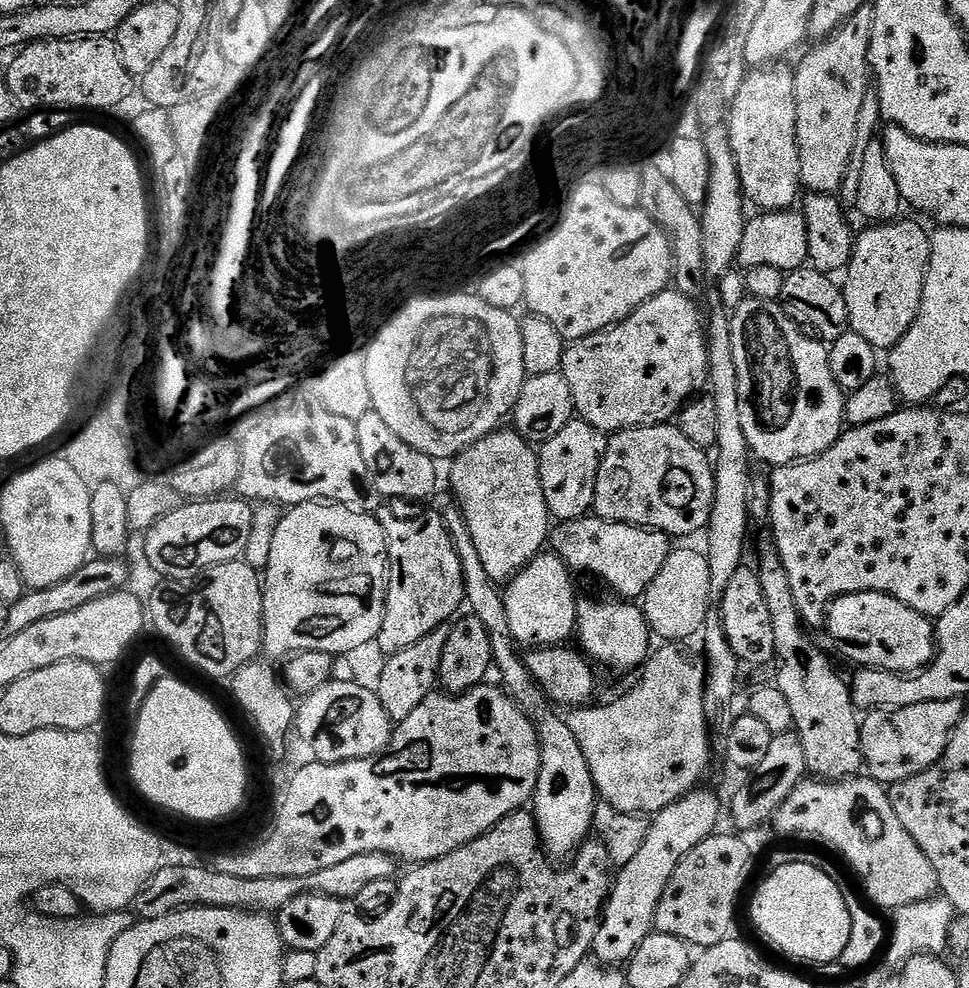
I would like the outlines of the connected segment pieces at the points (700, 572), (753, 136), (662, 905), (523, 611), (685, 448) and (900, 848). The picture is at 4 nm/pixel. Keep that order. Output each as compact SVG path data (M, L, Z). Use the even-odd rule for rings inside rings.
M692 548L673 550L662 570L658 570L658 578L650 582L642 597L644 617L648 620L651 635L661 636L664 642L684 642L680 640L690 639L695 632L697 635L704 627L712 603L707 555Z
M787 63L751 69L733 98L726 131L745 199L761 211L789 211L800 191L795 71Z
M713 834L698 842L678 862L674 874L670 874L670 882L666 882L666 890L662 890L656 911L655 931L677 936L696 950L718 946L718 942L729 939L728 931L736 920L736 903L752 872L752 848L744 841L747 839L740 834L720 835Z
M541 554L507 581L502 595L510 634L517 645L533 648L560 646L573 639L576 630L576 602L578 593L572 585L573 573L555 554Z
M671 423L651 424L641 428L627 428L621 432L613 432L607 437L608 448L600 463L600 483L594 490L594 512L602 520L613 520L619 524L635 524L638 528L651 528L657 532L664 532L669 538L676 536L692 536L695 532L703 533L708 527L710 510L714 506L714 464L709 453L705 449L694 446L686 434L682 434L679 428Z
M867 774L839 782L805 779L776 811L775 824L782 835L797 836L800 839L797 841L823 846L842 858L858 877L865 897L877 909L895 910L937 895L940 883L934 866L930 866L930 858L918 850L918 842L914 842L914 838L906 834L906 826L898 822L885 785ZM868 812L880 827L880 833L873 840L868 840L868 824L864 821Z

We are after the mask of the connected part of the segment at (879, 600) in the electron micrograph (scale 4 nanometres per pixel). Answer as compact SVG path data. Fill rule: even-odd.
M855 592L839 596L828 607L826 633L836 643L836 648L856 666L881 668L883 672L915 674L931 665L934 655L934 624L929 617L918 614L910 606L898 602L898 598L886 595L885 592Z

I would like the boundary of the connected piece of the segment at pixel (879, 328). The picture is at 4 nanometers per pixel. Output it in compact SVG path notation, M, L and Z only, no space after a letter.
M897 219L895 222L887 224L876 224L868 226L864 233L855 237L852 245L852 260L848 263L846 269L846 277L848 281L843 281L844 297L846 298L846 306L848 307L848 323L851 331L856 332L862 338L866 338L866 342L870 342L870 346L877 350L891 350L894 345L900 343L901 338L908 333L910 326L916 321L916 316L920 313L920 303L924 297L924 279L928 273L928 263L930 262L930 254L932 253L932 241L930 239L929 229L924 229L922 225L915 224L912 220Z

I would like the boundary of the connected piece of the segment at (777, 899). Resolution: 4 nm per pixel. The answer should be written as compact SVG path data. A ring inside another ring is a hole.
M789 862L787 864L777 864L771 869L773 872L761 882L756 888L756 893L752 896L752 924L758 931L764 935L764 940L772 948L777 948L784 956L789 956L792 960L801 960L804 964L833 964L839 961L842 950L846 950L846 942L850 942L850 910L846 910L846 898L842 898L842 890L838 890L838 886L834 882L834 878L830 878L830 874L826 874L818 866L810 866L809 864L801 864L799 862Z

